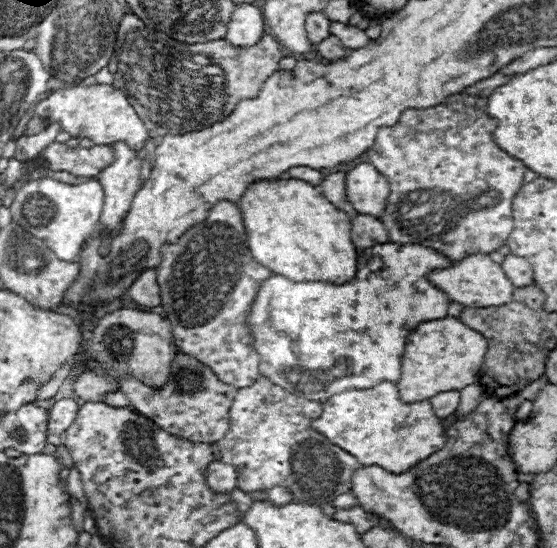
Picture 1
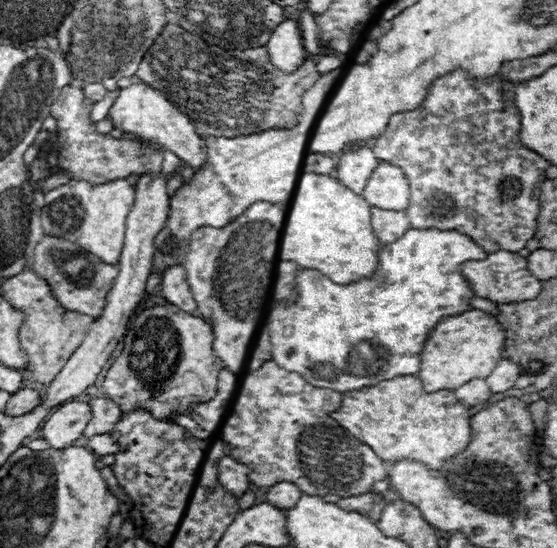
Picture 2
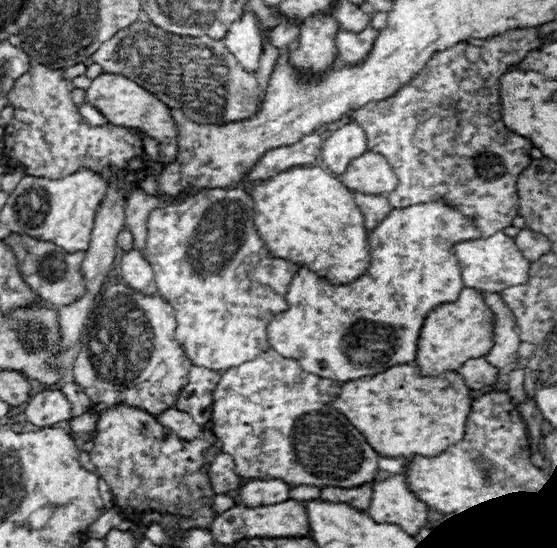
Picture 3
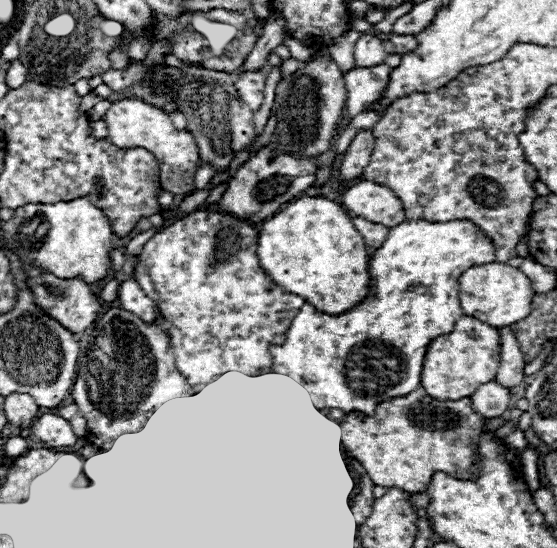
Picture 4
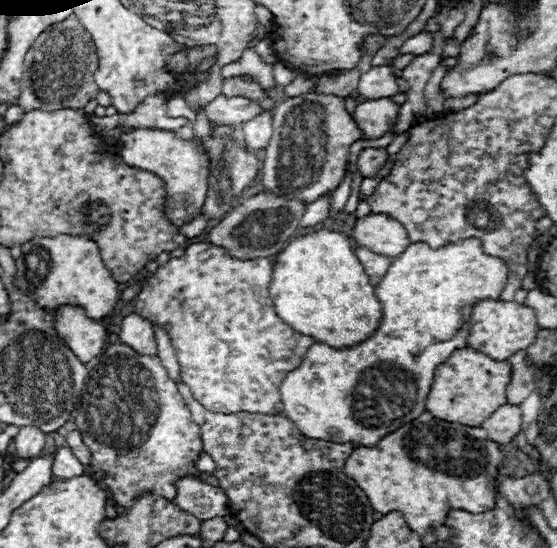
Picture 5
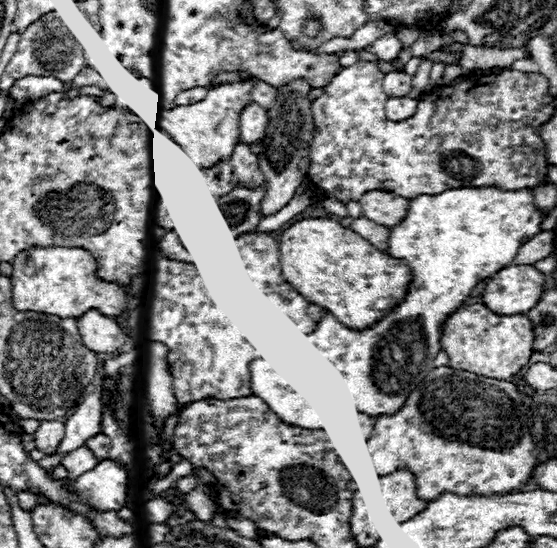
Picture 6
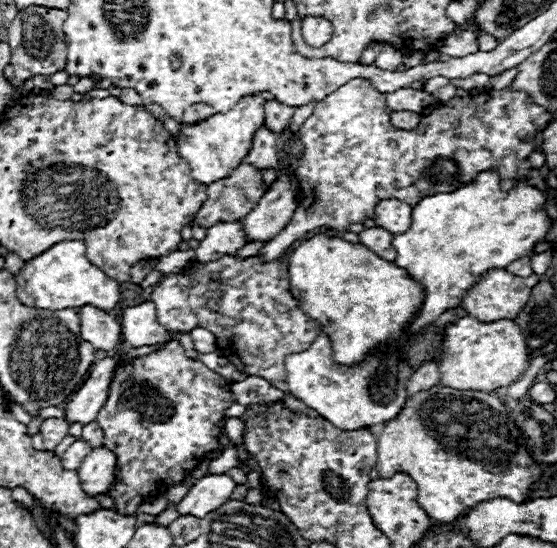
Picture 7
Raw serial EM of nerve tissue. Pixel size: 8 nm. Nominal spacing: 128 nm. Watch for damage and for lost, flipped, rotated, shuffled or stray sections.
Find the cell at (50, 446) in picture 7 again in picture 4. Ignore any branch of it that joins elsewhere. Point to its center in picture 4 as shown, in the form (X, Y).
(20, 410)

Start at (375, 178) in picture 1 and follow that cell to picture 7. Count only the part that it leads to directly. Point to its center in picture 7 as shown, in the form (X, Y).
(394, 216)

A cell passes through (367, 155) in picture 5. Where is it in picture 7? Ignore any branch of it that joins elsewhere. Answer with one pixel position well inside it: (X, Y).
(407, 120)

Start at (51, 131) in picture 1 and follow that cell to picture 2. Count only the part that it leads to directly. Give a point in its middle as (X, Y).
(100, 111)

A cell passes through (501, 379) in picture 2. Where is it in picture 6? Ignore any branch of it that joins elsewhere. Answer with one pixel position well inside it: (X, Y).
(549, 317)

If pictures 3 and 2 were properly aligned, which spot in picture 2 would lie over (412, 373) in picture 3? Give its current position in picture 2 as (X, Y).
(423, 389)

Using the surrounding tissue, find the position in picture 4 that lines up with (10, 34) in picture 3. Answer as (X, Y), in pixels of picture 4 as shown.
(13, 53)

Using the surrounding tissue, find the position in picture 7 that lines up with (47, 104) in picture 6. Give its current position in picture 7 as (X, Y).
(42, 97)

